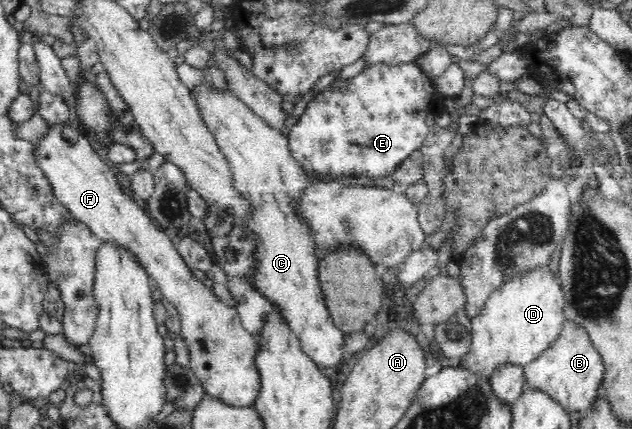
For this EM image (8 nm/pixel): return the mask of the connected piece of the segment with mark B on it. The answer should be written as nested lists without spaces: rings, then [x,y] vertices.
[[[566,320],[559,337],[534,360],[525,366],[525,383],[547,391],[566,407],[568,412],[588,412],[599,397],[605,379],[605,362],[601,352],[595,348],[587,329],[575,320]]]

